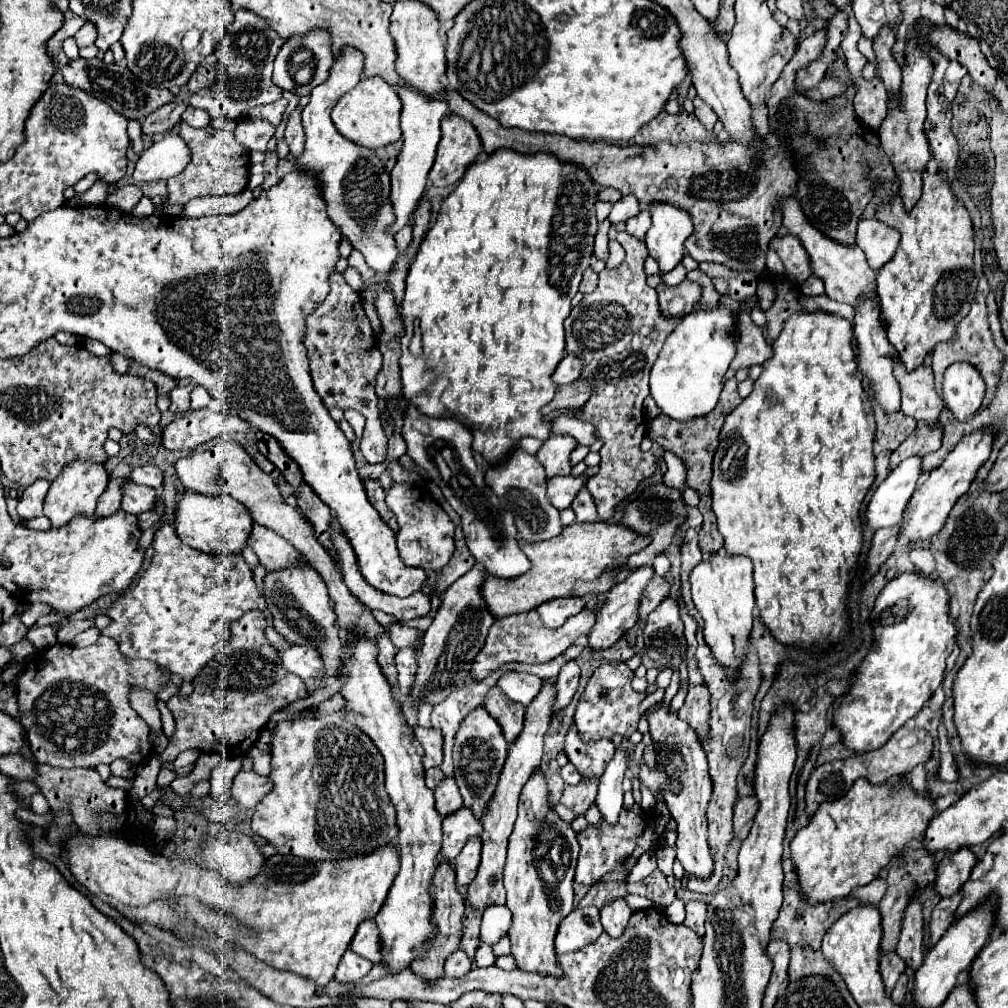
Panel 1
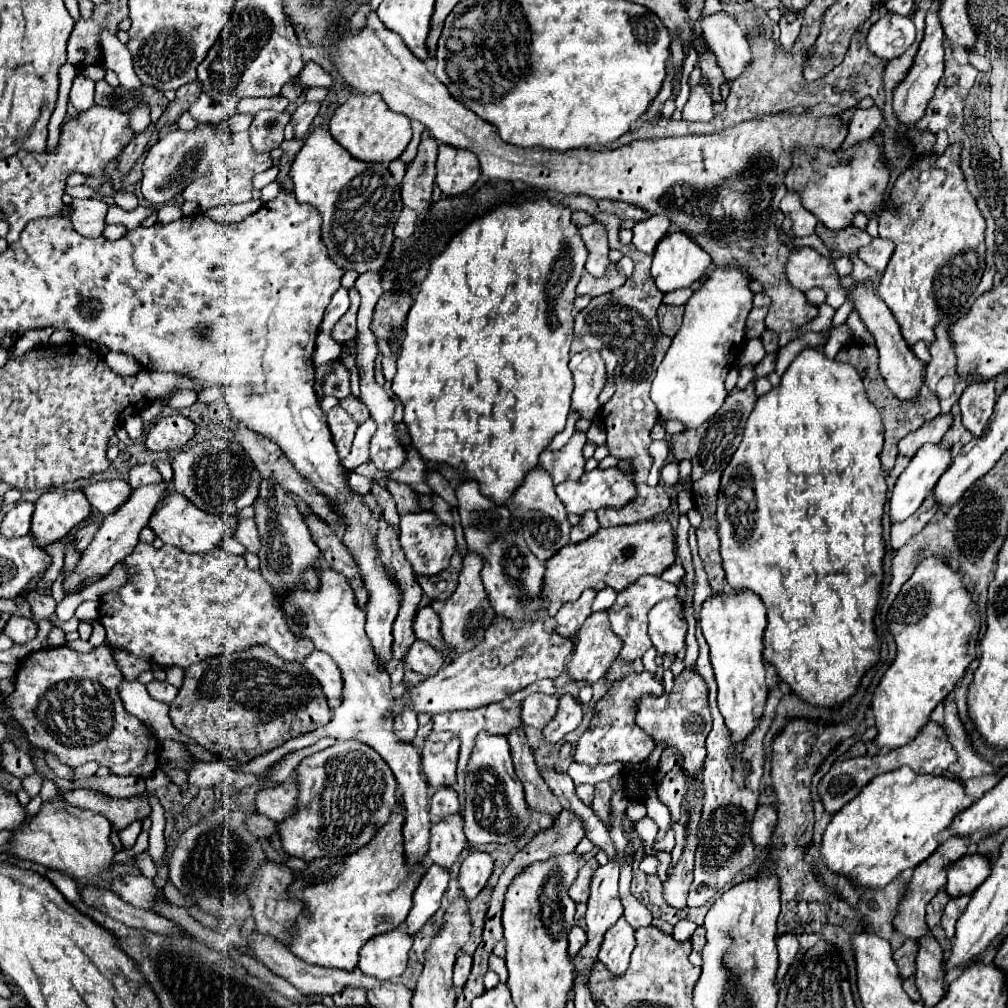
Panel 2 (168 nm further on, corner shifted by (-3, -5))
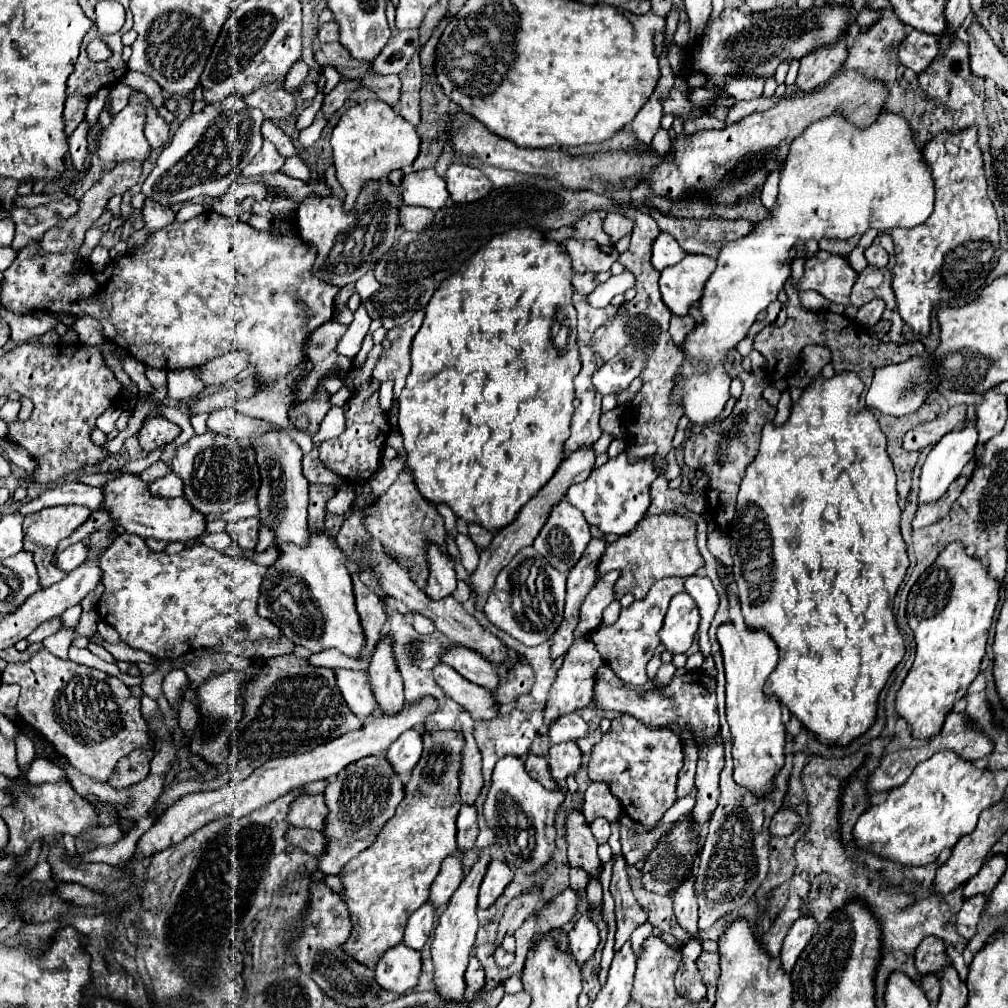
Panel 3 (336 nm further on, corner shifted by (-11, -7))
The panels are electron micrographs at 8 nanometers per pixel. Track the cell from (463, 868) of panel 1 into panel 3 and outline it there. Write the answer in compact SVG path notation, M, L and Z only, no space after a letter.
M492 860L486 870L486 876L482 880L482 886L480 886L478 908L490 908L502 896L502 892L512 882L512 878L514 878L514 874L506 862Z

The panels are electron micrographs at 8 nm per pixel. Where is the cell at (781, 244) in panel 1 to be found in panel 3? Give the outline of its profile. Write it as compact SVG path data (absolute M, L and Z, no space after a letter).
M818 252L804 264L804 276L798 282L800 290L816 290L830 302L850 304L850 290L858 274L846 258Z

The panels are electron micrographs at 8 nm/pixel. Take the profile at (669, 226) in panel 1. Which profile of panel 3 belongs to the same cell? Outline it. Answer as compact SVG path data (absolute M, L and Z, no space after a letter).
M688 254L676 266L670 266L660 276L662 300L674 316L688 316L688 310L700 302L704 284L714 272L716 260L700 254Z

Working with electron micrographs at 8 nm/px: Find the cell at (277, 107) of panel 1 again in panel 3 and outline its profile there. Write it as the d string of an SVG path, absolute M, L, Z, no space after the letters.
M280 80L280 84L264 84L258 92L250 92L246 104L260 108L268 120L282 120L294 112L296 98L284 90L284 80Z

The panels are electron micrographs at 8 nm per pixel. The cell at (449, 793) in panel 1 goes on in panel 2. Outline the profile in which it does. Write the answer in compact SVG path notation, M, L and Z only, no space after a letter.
M448 814L448 818L442 818L438 824L432 826L432 838L430 838L430 850L428 858L434 864L450 868L458 854L466 848L466 836L464 836L464 818L460 814Z

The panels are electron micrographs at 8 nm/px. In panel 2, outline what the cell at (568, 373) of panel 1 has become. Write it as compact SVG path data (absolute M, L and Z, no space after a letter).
M586 350L580 354L572 354L570 370L574 374L572 408L578 410L584 418L594 420L600 410L596 396L600 394L606 376L606 368L604 368L604 360L600 358L600 352Z

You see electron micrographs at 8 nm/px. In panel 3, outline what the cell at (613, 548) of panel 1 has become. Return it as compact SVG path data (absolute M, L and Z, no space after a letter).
M658 514L646 516L632 534L624 538L620 536L616 542L608 544L606 554L600 562L600 576L612 570L622 570L622 576L616 582L616 598L620 600L624 594L632 592L636 600L642 600L646 598L650 586L658 580L670 576L688 578L702 566L704 558L700 556L696 546L696 522L680 514Z

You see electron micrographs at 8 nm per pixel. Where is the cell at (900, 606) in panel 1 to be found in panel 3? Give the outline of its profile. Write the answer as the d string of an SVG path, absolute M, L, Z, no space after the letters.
M960 542L948 544L912 586L906 618L916 638L916 660L896 696L896 710L908 720L914 738L928 740L936 736L946 714L966 696L968 686L978 676L998 590L1000 582L990 578L988 570L968 556Z

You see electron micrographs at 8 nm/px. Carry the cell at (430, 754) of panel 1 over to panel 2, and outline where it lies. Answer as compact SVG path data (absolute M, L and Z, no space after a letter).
M432 732L426 736L422 748L422 770L430 784L430 790L438 786L456 784L456 764L458 764L460 742L454 734Z

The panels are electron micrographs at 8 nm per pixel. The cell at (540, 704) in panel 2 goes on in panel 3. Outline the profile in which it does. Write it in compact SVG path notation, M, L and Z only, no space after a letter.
M576 712L558 718L554 722L554 726L550 726L550 730L548 730L550 744L560 744L560 742L568 742L568 740L576 742L586 736L588 736L588 722L584 722L584 718Z

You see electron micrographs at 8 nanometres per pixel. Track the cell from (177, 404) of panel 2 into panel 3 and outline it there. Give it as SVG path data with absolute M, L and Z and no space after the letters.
M200 366L168 372L168 396L174 400L196 398L204 388L204 382L200 380L198 370L200 370Z

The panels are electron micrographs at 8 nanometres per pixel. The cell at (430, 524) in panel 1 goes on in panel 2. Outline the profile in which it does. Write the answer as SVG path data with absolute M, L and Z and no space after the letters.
M430 510L400 516L400 544L416 574L438 574L446 570L456 548L454 530Z

